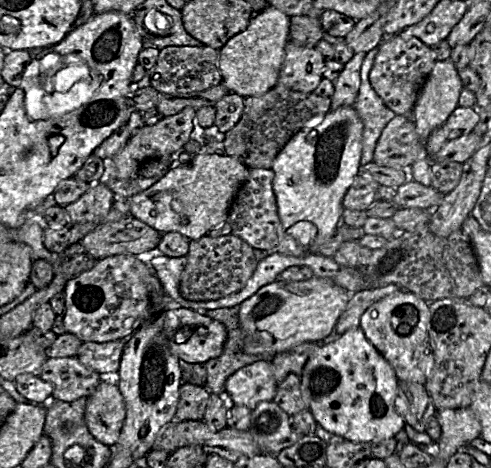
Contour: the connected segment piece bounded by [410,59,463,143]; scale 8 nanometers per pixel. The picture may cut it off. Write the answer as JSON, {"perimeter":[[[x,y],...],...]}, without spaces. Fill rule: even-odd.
{"perimeter":[[[450,59],[436,61],[410,113],[422,142],[425,143],[430,133],[444,124],[458,107],[462,88],[453,62]]]}

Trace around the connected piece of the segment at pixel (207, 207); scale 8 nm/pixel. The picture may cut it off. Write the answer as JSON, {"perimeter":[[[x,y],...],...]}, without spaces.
{"perimeter":[[[196,154],[187,162],[173,167],[148,189],[129,198],[130,214],[161,234],[175,231],[189,240],[206,235],[213,227],[227,221],[230,205],[240,186],[247,179],[249,168],[238,158],[226,154]]]}

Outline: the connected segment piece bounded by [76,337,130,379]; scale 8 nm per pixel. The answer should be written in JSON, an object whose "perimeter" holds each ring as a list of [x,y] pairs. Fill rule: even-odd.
{"perimeter":[[[129,338],[103,343],[83,342],[77,351],[76,358],[84,366],[99,373],[102,379],[106,379],[117,372],[123,348]]]}

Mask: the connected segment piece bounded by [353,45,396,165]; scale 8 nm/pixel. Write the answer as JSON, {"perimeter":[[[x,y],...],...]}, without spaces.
{"perimeter":[[[379,45],[365,54],[360,68],[360,87],[353,104],[363,124],[360,165],[373,161],[376,142],[386,124],[396,115],[384,104],[369,82],[369,73],[378,50]]]}

